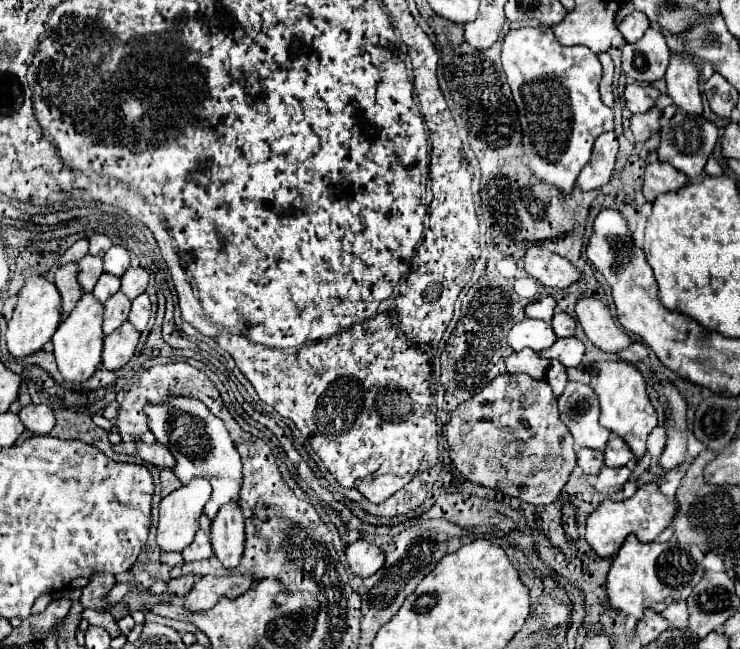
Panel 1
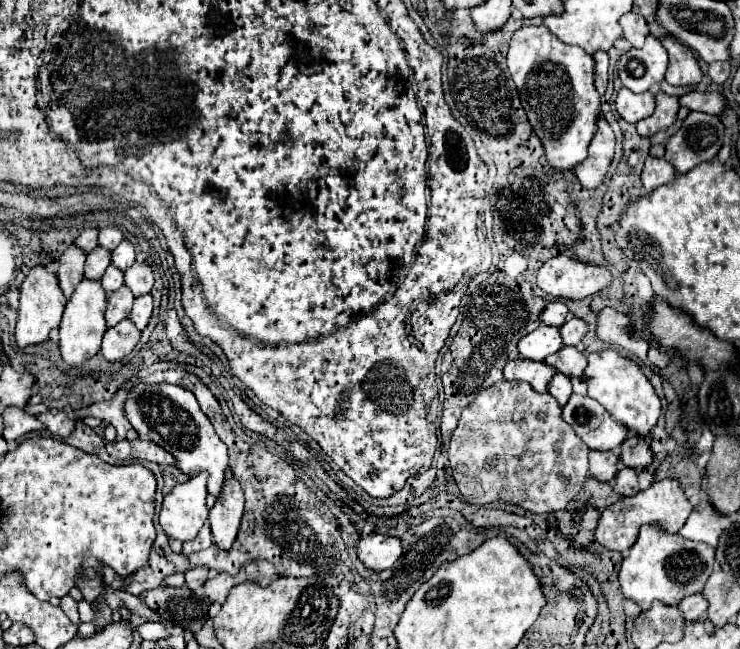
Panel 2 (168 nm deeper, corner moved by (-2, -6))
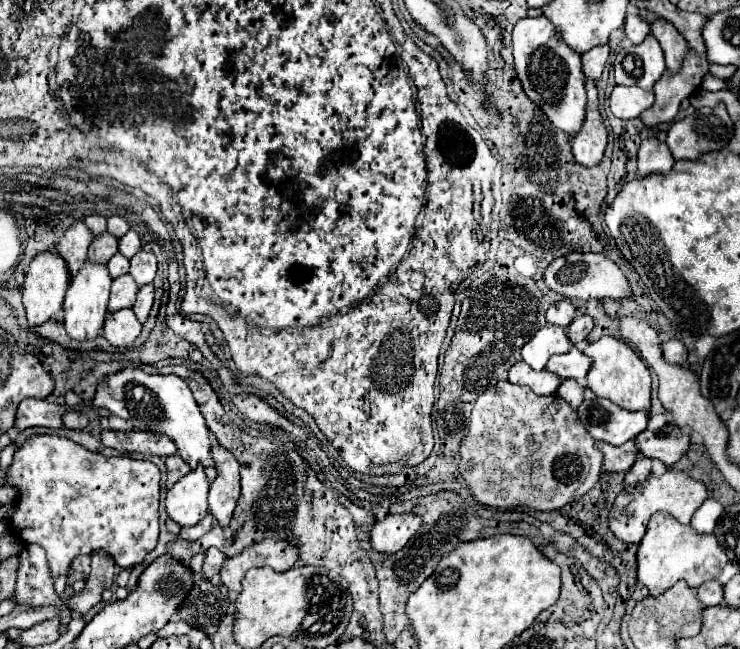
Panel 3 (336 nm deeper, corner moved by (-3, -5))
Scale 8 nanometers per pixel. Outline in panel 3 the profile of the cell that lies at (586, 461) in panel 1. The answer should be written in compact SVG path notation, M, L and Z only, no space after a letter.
M634 439L626 441L624 445L620 447L612 447L608 443L596 443L596 449L600 449L604 453L604 471L608 473L620 473L620 471L628 471L638 455L638 449L636 449L636 443Z

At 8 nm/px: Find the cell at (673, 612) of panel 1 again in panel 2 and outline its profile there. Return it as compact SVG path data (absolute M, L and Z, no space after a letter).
M693 594L693 596L683 598L683 600L679 602L679 608L681 608L685 620L695 622L695 620L699 620L701 616L705 618L705 614L707 614L707 600L703 598L703 594Z

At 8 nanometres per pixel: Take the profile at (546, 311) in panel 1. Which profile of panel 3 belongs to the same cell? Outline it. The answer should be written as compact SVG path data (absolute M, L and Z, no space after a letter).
M562 299L562 301L558 301L558 303L554 303L554 305L548 307L546 321L552 323L552 325L568 327L570 321L574 319L574 313L576 313L576 307L568 299Z

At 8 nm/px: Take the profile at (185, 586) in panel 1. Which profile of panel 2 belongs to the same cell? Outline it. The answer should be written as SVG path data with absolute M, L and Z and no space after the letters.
M197 566L197 568L191 568L185 572L185 578L187 578L187 588L189 590L197 590L205 584L205 580L209 578L209 570L207 566Z

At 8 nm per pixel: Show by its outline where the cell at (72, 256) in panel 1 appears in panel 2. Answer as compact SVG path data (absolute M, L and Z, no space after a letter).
M87 228L87 230L83 230L83 232L77 236L75 244L77 244L79 248L83 248L85 252L91 252L91 250L97 248L97 234L99 234L97 228Z

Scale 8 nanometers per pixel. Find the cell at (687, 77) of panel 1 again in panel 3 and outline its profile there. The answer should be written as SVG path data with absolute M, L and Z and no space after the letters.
M658 19L656 23L652 23L652 35L662 45L668 71L678 71L682 67L688 51L690 51L690 47L684 41L684 37L676 31L674 25L670 25L670 23L662 21L662 19Z

